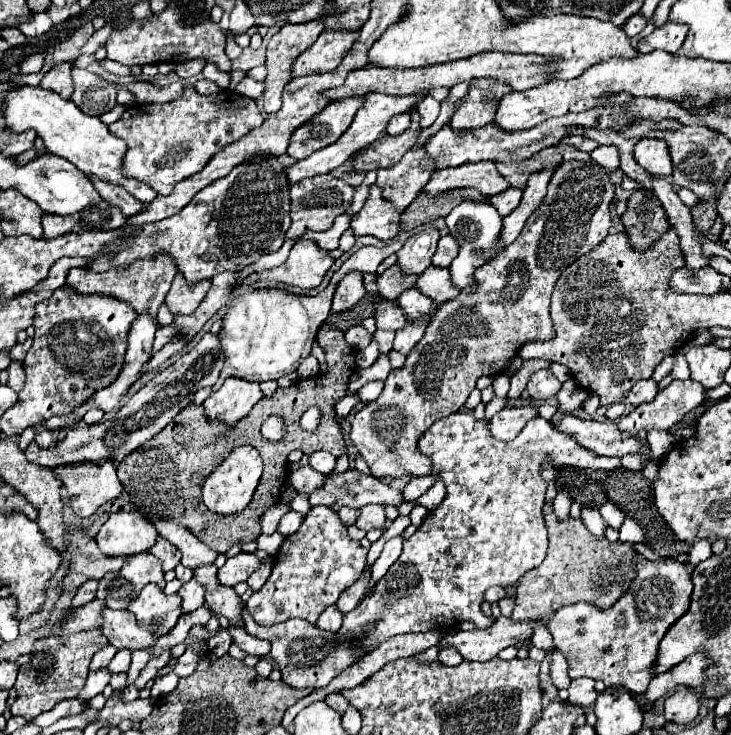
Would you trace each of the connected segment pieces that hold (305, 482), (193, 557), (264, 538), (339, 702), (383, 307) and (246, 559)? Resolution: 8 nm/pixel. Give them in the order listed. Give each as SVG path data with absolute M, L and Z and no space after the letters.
M310 465L296 469L290 473L290 485L300 493L300 495L310 495L312 491L320 489L324 485L326 477L320 473L314 473L314 469L310 469Z
M154 521L160 529L160 535L168 539L172 545L176 545L182 551L182 565L194 569L198 565L208 565L216 559L216 551L206 547L200 539L196 539L188 529L178 527L168 521Z
M280 533L260 535L258 541L256 541L256 545L258 545L258 551L264 551L264 553L274 555L274 553L280 549L280 545L282 545L282 535L280 535Z
M340 693L328 695L328 697L326 697L326 703L328 703L336 713L340 713L340 715L344 715L344 711L348 709L348 701L346 701Z
M378 301L376 303L376 325L378 329L402 329L402 323L406 323L406 317L402 311L398 311L396 303L392 301Z
M238 553L236 557L230 557L224 567L218 569L218 581L220 585L228 585L234 587L242 581L246 581L254 569L258 569L260 559L256 557L256 553Z

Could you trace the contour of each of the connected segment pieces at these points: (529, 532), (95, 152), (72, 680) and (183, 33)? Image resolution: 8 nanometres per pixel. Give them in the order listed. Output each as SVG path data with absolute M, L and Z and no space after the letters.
M494 397L487 404L481 421L478 421L470 411L458 411L442 421L436 421L428 429L428 433L420 439L418 447L422 453L426 453L432 459L434 473L430 477L414 477L406 485L404 497L406 501L416 501L432 487L432 483L436 483L436 477L440 477L446 483L448 495L444 503L434 511L430 511L430 515L418 527L418 531L404 543L404 551L400 559L388 569L388 573L370 589L370 593L360 601L360 605L354 611L344 615L338 635L346 635L346 633L352 635L350 639L356 643L358 659L400 633L426 633L434 629L454 627L460 625L462 621L474 621L476 627L480 629L492 626L494 618L487 617L481 610L484 591L490 585L516 583L518 577L538 567L546 557L548 535L546 535L544 515L542 515L546 483L538 473L540 465L544 463L544 455L550 457L554 465L572 465L578 469L590 467L590 469L610 471L618 467L620 463L618 457L598 457L590 453L588 449L578 445L568 433L560 433L558 429L554 429L546 419L530 421L530 425L526 425L526 429L514 441L508 443L496 441L490 435L486 423L490 423L490 419L504 407L506 407L506 397Z
M18 87L8 93L2 109L4 109L4 119L6 119L8 129L14 129L16 133L34 129L42 137L48 153L68 159L86 175L95 175L112 185L120 185L142 203L150 203L158 195L150 185L130 179L120 173L122 160L127 150L126 143L120 137L112 135L98 117L90 117L82 113L72 101L66 101L58 93L46 91L42 87Z
M96 599L90 605L84 605L84 609L70 609L66 613L64 623L56 629L78 629L78 631L60 631L34 643L32 661L22 665L18 671L18 679L14 685L14 689L18 691L18 699L10 709L12 715L22 715L26 719L32 719L44 711L50 711L62 699L78 697L80 689L84 687L88 665L94 653L108 645L108 639L102 633L88 633L88 631L100 629L104 609L106 609L106 603L102 599Z
M172 1L162 15L154 15L146 23L136 23L134 19L124 27L124 29L114 29L108 43L106 43L106 53L108 59L118 61L122 65L146 65L146 63L184 63L190 59L204 57L212 63L216 63L222 71L230 71L230 59L224 53L226 45L226 35L222 33L220 25L212 23L210 19L206 23L196 23L196 25L184 25L182 21L182 3Z

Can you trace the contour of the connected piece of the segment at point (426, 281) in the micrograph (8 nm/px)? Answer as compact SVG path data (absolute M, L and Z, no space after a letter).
M430 265L420 277L418 277L418 283L416 287L428 295L432 301L450 301L458 295L458 289L452 287L452 281L450 281L450 271L448 269L442 269L442 267L434 267Z

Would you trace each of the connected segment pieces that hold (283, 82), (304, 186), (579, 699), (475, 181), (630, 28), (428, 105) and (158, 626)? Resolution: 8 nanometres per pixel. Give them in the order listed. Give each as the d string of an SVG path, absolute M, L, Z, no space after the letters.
M320 19L302 23L302 25L284 25L268 45L268 77L266 77L266 91L264 111L278 113L282 107L282 91L292 81L292 65L300 53L304 53L324 31L324 23Z
M330 175L312 177L312 179L306 179L298 185L292 185L292 189L290 189L290 207L292 207L290 219L292 219L292 225L286 231L286 239L296 241L306 231L326 231L326 229L330 229L334 219L348 211L348 207L352 205L352 197L354 197L354 189L350 185L346 185L342 179L332 179Z
M574 679L570 681L570 687L568 687L568 703L574 703L574 705L584 705L584 707L590 707L594 705L598 693L594 689L594 679Z
M478 161L478 163L464 163L458 167L436 169L430 177L430 183L424 185L422 191L430 197L436 197L450 189L462 189L462 187L472 187L492 197L496 193L502 193L502 189L508 189L510 183L498 173L492 161Z
M634 15L634 17L630 17L630 21L626 23L626 35L628 35L628 37L638 35L638 33L646 27L647 23L648 19L644 19L642 15Z
M426 97L426 99L422 101L422 105L418 105L416 111L418 111L420 117L422 117L420 127L426 129L426 127L430 127L430 125L436 121L436 117L438 117L438 113L440 113L440 101L436 101L434 97Z
M146 585L142 593L136 597L136 601L130 603L128 611L136 615L136 621L140 627L156 635L166 635L168 631L174 629L180 617L180 611L178 611L180 603L182 599L178 597L178 593L168 597L156 585Z

